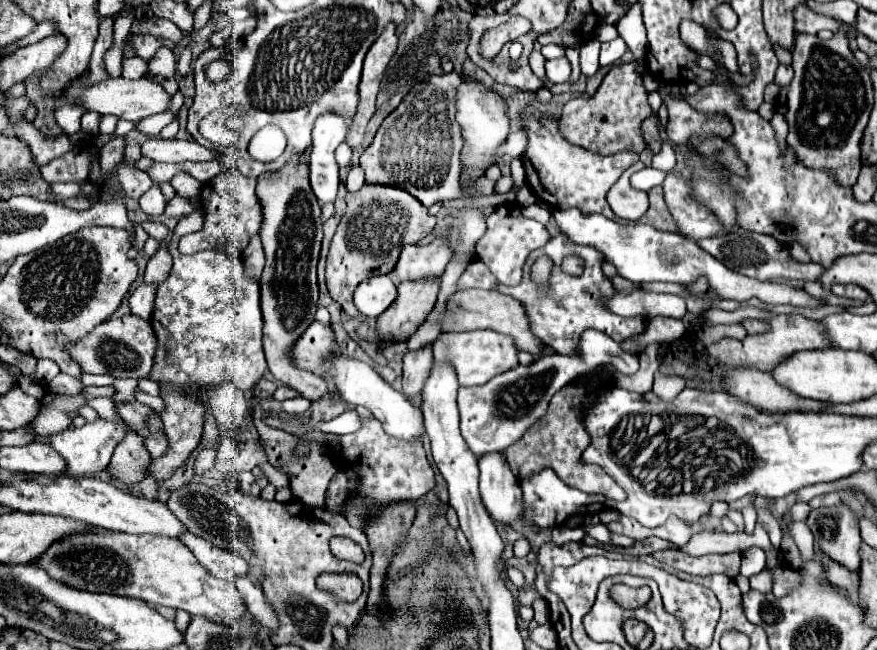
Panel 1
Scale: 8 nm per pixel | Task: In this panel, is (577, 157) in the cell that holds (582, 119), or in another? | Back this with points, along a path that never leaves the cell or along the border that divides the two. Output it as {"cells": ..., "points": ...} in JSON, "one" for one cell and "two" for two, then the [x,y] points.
{"cells":"two","points":[[558,120],[558,128],[561,135],[570,144],[575,144],[580,148],[585,148],[590,152],[601,155],[614,155],[623,151],[633,152]]}

